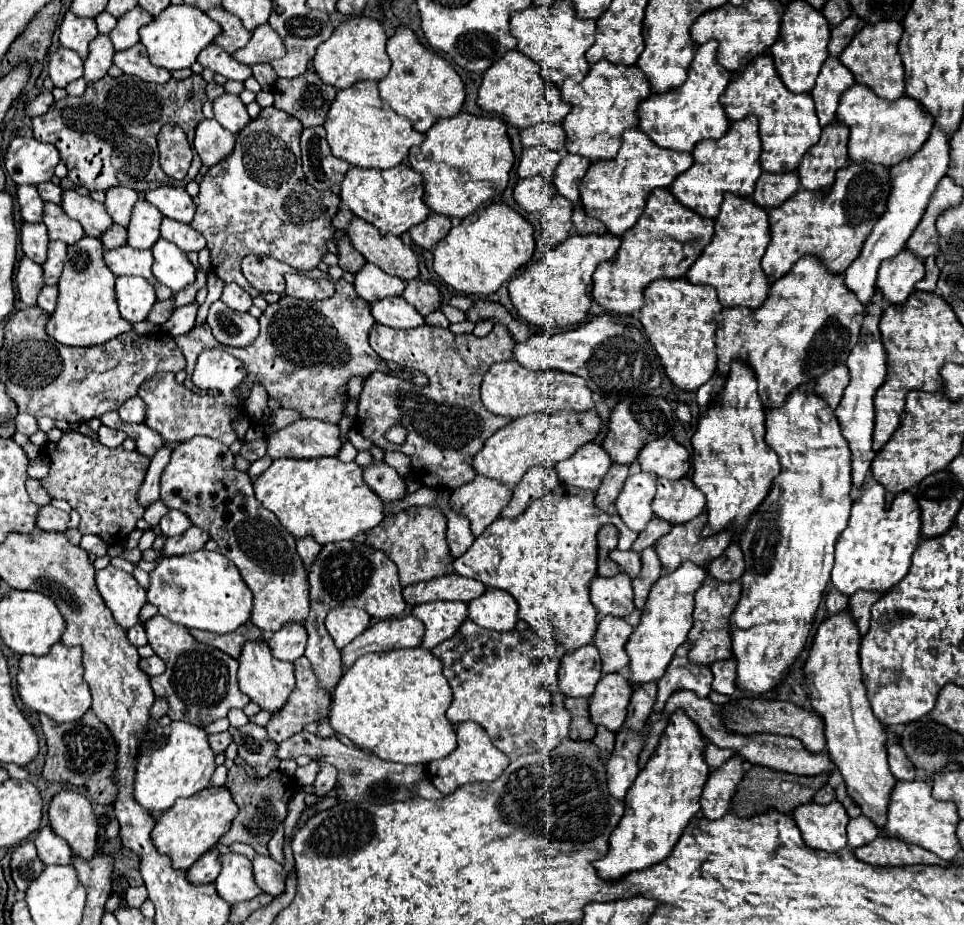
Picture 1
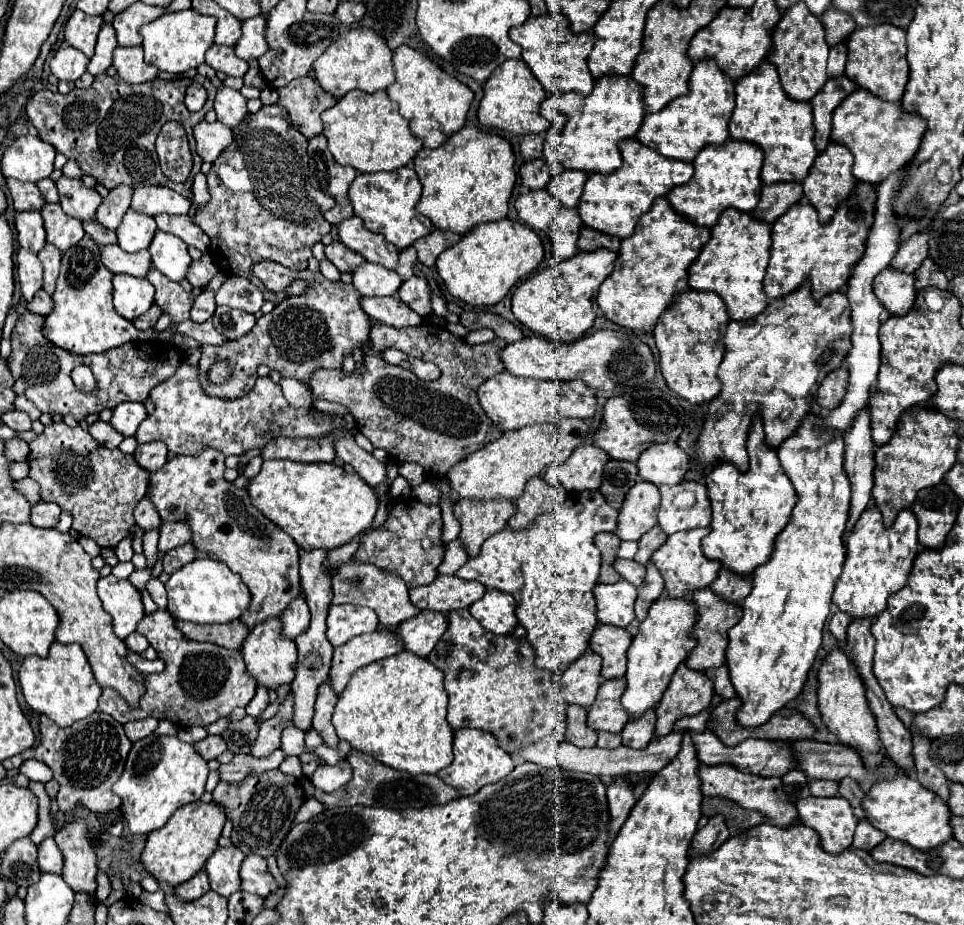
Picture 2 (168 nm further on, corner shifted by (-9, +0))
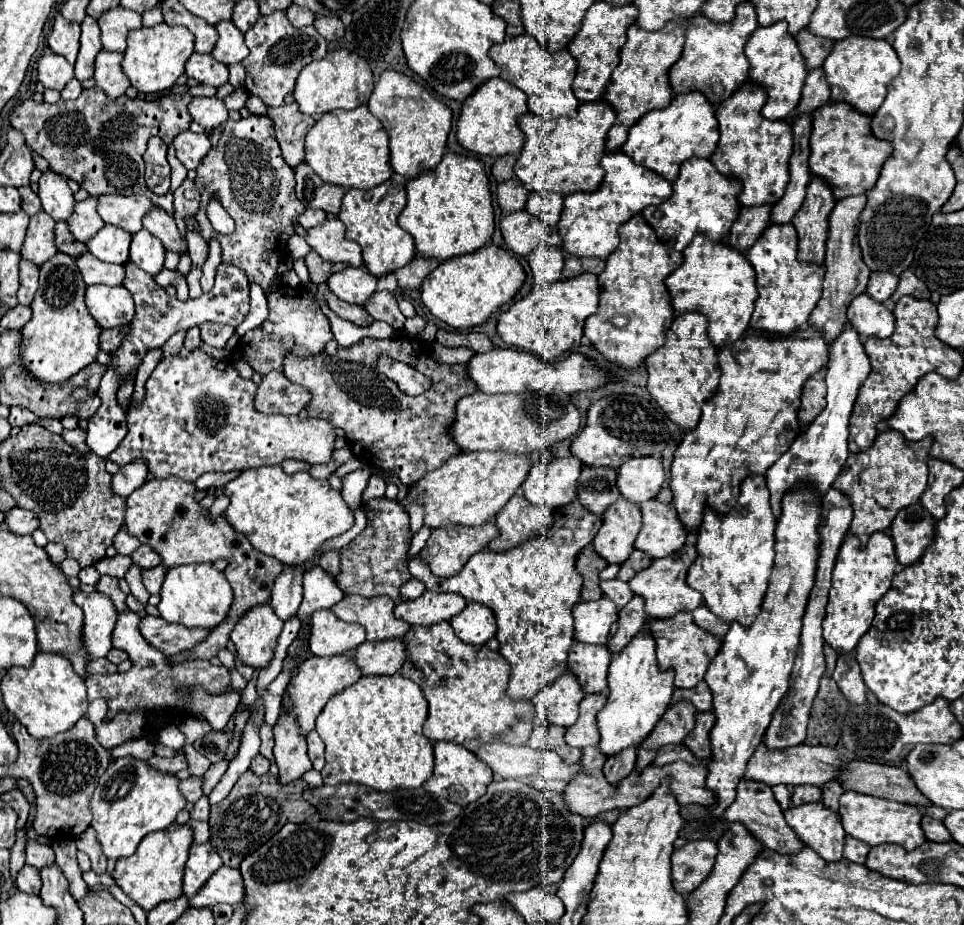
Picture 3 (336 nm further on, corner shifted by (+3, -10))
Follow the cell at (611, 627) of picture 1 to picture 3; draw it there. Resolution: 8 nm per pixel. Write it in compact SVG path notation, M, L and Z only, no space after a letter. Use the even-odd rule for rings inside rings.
M574 643L568 653L568 671L576 675L584 693L602 693L606 689L606 673L610 651L604 645Z

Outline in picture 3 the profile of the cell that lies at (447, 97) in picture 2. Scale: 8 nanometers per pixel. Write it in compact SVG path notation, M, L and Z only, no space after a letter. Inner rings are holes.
M388 69L380 75L368 101L368 109L390 137L390 167L394 173L410 181L424 171L436 169L446 151L446 139L452 127L452 113L442 101L432 97L410 77Z

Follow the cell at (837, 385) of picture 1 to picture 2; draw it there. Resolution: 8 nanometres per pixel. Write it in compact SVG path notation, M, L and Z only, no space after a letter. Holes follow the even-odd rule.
M842 365L840 369L826 375L818 389L818 403L826 409L836 409L840 399L844 399L844 391L848 391L848 369Z

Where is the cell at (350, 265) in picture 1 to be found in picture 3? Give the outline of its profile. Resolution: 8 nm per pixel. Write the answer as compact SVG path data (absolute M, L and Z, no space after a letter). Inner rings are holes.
M310 251L310 253L304 257L304 261L306 261L308 273L310 273L310 281L312 281L314 285L324 283L324 281L326 281L326 279L336 271L334 263L324 261L316 251Z

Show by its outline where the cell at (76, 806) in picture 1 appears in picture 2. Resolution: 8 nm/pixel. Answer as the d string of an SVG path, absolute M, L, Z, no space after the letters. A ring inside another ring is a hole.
M70 819L56 831L54 841L64 855L64 881L78 891L96 891L98 857L88 841L88 823L84 819Z

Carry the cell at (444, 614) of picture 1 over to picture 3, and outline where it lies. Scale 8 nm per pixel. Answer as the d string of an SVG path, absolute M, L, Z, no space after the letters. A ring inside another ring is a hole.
M400 639L384 643L364 641L356 647L354 663L362 675L394 675L404 663L404 643Z

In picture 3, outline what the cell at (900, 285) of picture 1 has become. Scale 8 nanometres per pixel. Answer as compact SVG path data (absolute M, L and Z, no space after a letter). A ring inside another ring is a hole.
M866 293L858 295L848 311L848 323L856 329L860 339L878 337L884 339L894 331L894 315L886 305L880 305L878 301L870 299Z

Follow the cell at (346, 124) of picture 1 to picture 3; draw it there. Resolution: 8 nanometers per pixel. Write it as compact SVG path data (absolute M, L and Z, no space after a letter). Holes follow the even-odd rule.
M366 105L350 111L330 111L308 131L304 163L308 163L324 183L340 185L344 189L372 189L392 175L388 133Z

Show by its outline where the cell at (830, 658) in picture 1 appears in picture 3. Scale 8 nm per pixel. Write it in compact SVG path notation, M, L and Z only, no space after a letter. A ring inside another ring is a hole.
M854 653L838 657L838 663L836 663L832 679L838 683L840 691L844 693L844 697L850 703L862 705L866 701L866 685L862 681L860 667L858 667L858 663L854 659Z

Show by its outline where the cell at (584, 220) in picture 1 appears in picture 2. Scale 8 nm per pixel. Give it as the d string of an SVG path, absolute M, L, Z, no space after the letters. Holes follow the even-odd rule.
M582 227L580 229L580 239L578 239L578 249L580 251L594 251L598 247L606 247L610 251L618 251L620 249L620 239L618 237L610 237L606 233L600 233L600 231L590 229L590 227Z

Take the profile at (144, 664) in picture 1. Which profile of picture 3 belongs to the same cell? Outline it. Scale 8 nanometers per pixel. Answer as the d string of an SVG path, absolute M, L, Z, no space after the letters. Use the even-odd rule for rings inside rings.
M92 659L86 663L88 673L116 673L116 665L108 659Z

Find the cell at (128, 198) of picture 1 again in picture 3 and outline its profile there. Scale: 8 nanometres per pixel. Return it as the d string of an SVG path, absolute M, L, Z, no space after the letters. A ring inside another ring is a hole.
M88 197L74 205L72 217L68 217L68 229L76 241L88 241L98 229L104 227L104 221L96 213L96 197Z

